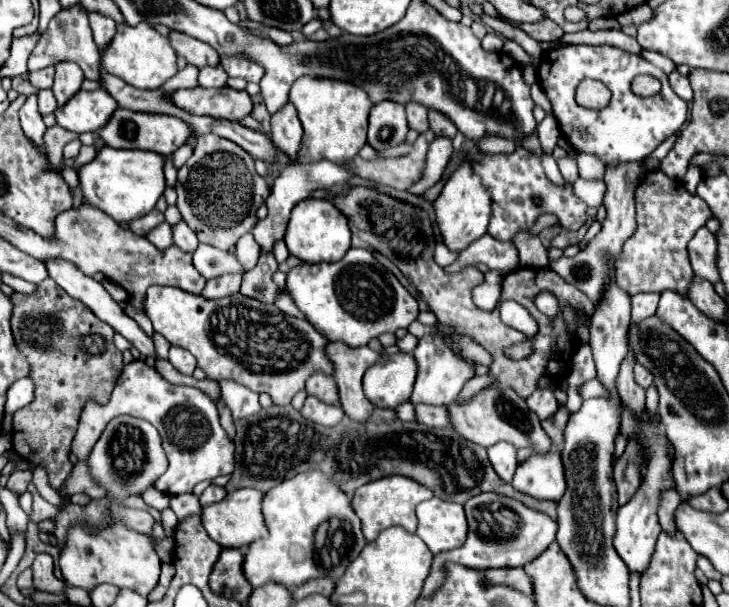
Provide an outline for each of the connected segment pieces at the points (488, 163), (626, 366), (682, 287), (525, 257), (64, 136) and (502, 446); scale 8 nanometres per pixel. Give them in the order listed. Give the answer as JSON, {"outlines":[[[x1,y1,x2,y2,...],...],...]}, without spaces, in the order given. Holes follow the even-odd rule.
{"outlines":[[[520,145,512,155,490,157,480,153,480,157,476,157,474,171,482,177,482,183,492,193,494,203,488,233,496,239,510,241,516,231,530,227,542,213,554,213,560,225,566,229,578,229,586,221,586,205,572,193,572,185,558,187,550,179,546,179,540,159],[534,199,540,199,540,203,536,203]],[[630,349,624,363,620,365,620,375,616,377,616,387,618,387,620,399,624,401,624,405,628,405,632,411,640,413,644,407,644,389,632,379,634,365,636,365,636,355,632,355,632,349]],[[660,169,648,171,634,195,636,201,636,233,624,243,624,251,616,261,616,285,630,297,646,291,674,291,688,297,688,283,694,279,694,271,688,259,688,241,700,227,712,219,712,209,692,195,682,181,668,179]],[[530,229,520,231,520,235,516,235,514,239,514,245,520,251,520,265,536,267,536,269,544,269,548,265,546,247,540,243,538,235,534,235]],[[52,125,46,129,44,133,44,143,46,143,46,151,48,151,48,159,52,161,52,165,56,167,62,167,64,163,64,157,62,157,62,149,66,143,78,139,78,133,72,133,72,131,66,131,64,127,60,125]],[[496,443,492,447,488,447,488,457,490,457,490,463,496,471,496,475,500,475,500,479,504,483,510,483,512,477,514,477,514,471,518,467,516,463,516,449,510,445,510,443]]]}

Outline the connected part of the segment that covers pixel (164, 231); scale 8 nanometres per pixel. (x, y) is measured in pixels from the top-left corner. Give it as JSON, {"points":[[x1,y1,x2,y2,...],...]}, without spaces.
{"points":[[162,223,162,225,154,227,152,231,148,231,146,237,148,237,156,247,166,249,166,247,172,245,172,227,170,227,168,223]]}

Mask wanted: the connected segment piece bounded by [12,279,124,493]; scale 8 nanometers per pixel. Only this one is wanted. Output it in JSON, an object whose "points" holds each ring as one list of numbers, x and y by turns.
{"points":[[52,279,38,283,32,295,12,295,12,333,20,353,28,357,30,379,34,381,34,401,14,413,12,449,28,463,40,465,48,473,50,487,60,493,64,479,72,473,70,443,88,401,108,403,112,387,124,367,122,353,112,343,112,327,96,319,84,303,72,299]]}

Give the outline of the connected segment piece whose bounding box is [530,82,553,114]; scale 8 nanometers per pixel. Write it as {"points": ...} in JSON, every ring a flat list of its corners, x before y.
{"points":[[536,82,531,85,530,92,535,104,541,106,547,114,553,113,551,103,539,83]]}

